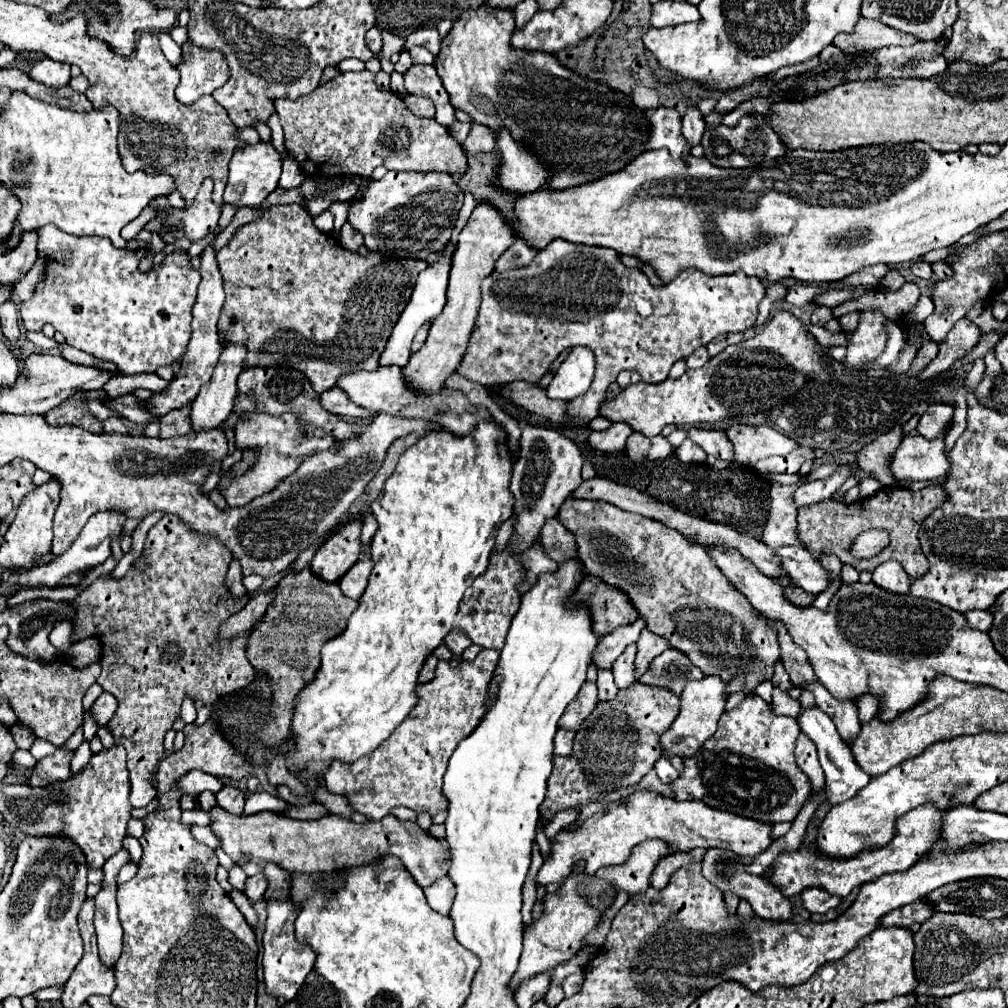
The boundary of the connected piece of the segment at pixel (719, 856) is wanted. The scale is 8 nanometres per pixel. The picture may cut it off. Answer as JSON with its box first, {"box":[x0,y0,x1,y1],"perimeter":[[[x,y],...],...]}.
{"box":[702,849,792,921],"perimeter":[[[708,849],[706,855],[704,855],[704,859],[702,859],[702,875],[712,885],[716,885],[720,891],[732,891],[740,899],[746,899],[752,905],[754,913],[760,915],[760,917],[764,917],[764,919],[770,919],[770,921],[788,921],[792,917],[792,905],[784,903],[786,899],[780,895],[780,891],[776,891],[774,887],[770,887],[770,883],[764,877],[746,873],[744,865],[738,861],[738,857],[732,851]]]}

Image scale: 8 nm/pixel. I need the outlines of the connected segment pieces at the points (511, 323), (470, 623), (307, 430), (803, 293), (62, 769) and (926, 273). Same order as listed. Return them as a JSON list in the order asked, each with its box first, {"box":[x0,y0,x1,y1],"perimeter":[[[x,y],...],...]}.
[{"box":[456,239,766,425],"perimeter":[[[554,239],[544,251],[536,253],[528,267],[502,273],[494,271],[482,281],[478,319],[456,371],[482,385],[506,385],[516,379],[536,383],[562,351],[578,345],[588,347],[596,357],[594,381],[582,397],[568,403],[566,411],[572,417],[572,423],[584,425],[598,417],[600,401],[606,397],[608,385],[616,381],[620,371],[632,369],[638,371],[646,383],[662,383],[668,377],[670,367],[678,359],[686,359],[696,347],[708,345],[716,335],[750,329],[756,321],[764,291],[766,287],[760,279],[748,277],[742,271],[712,277],[697,269],[685,270],[674,281],[654,287],[640,269],[626,269],[620,263],[620,255],[612,249],[576,247],[562,239]]]},{"box":[454,549,524,651],"perimeter":[[[504,549],[500,553],[492,553],[488,569],[480,577],[476,577],[474,583],[468,587],[468,591],[460,603],[460,611],[456,615],[454,627],[466,631],[468,637],[472,639],[472,643],[476,643],[484,649],[500,651],[504,645],[510,621],[518,611],[520,595],[518,595],[516,587],[520,585],[520,579],[524,579],[524,569],[520,567],[520,561],[510,555],[508,549]]]},{"box":[218,395,336,507],"perimeter":[[[236,395],[232,413],[238,415],[238,423],[234,425],[236,449],[240,449],[242,453],[250,449],[256,453],[256,459],[244,475],[232,475],[230,471],[222,473],[218,489],[230,507],[244,507],[252,499],[274,491],[300,467],[300,463],[308,455],[314,455],[318,451],[336,451],[336,439],[330,433],[310,425],[302,427],[298,413],[282,413],[278,417],[270,413],[260,413],[252,395]]]},{"box":[785,283,828,307],"perimeter":[[[813,283],[795,284],[789,289],[785,300],[793,305],[801,307],[806,303],[810,303],[816,295],[825,293],[826,291],[828,290],[821,288],[819,285],[814,285]]]},{"box":[30,749,72,787],"perimeter":[[[58,749],[54,755],[40,759],[38,767],[34,767],[34,773],[30,777],[30,787],[46,787],[50,783],[58,783],[58,781],[66,781],[70,775],[70,763],[72,753]]]},{"box":[912,261,932,279],"perimeter":[[[918,261],[918,263],[914,263],[912,265],[912,273],[916,275],[916,277],[920,277],[920,279],[932,279],[932,267],[930,267],[930,263],[926,263],[926,261]]]}]

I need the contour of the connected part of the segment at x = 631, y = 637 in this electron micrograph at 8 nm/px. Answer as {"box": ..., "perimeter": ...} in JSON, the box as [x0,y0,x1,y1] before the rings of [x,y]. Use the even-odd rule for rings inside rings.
{"box":[592,619,644,669],"perimeter":[[[636,619],[636,623],[630,623],[628,627],[620,627],[608,633],[606,637],[602,637],[592,653],[592,665],[596,665],[598,669],[610,669],[614,659],[624,651],[624,647],[628,643],[638,641],[638,635],[642,629],[644,629],[644,623]]]}

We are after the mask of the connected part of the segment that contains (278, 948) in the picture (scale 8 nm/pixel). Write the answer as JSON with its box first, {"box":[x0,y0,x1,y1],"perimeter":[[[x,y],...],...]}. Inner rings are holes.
{"box":[264,897,316,999],"perimeter":[[[288,897],[286,901],[280,899],[268,899],[268,919],[266,919],[266,931],[264,931],[264,983],[268,993],[274,997],[294,999],[300,987],[304,985],[308,973],[314,969],[316,953],[306,943],[300,943],[294,933],[294,921],[296,921],[296,903]]]}

